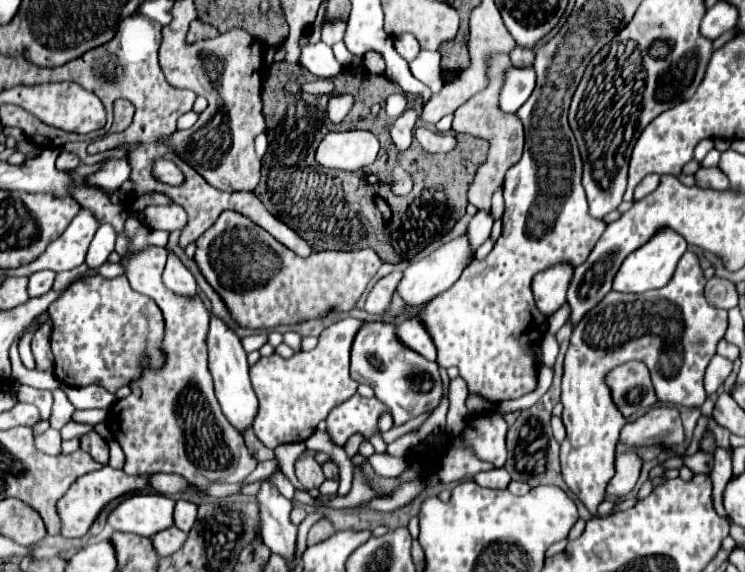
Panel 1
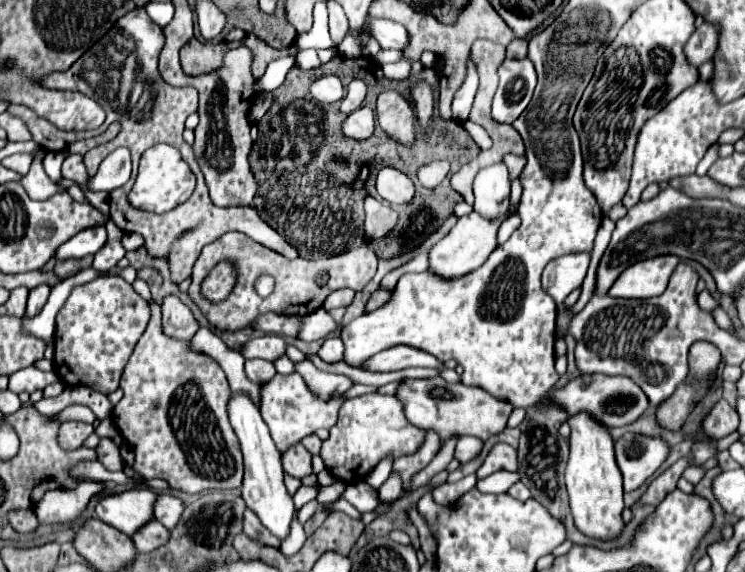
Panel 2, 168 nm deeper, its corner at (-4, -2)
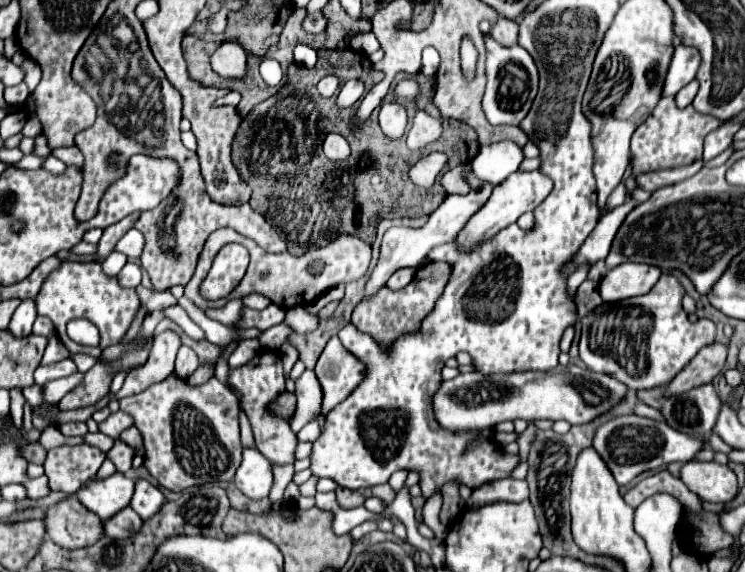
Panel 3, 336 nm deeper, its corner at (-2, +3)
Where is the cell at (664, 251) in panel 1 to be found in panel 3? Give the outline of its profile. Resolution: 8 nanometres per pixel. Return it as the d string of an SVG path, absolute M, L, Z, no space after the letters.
M620 264L602 278L600 296L604 302L620 302L624 298L648 294L660 274L662 270L658 266Z

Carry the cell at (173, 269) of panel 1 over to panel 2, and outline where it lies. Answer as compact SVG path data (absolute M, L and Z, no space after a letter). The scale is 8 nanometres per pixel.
M166 297L162 305L162 333L178 339L188 341L198 331L198 323L192 317L190 309L176 297Z

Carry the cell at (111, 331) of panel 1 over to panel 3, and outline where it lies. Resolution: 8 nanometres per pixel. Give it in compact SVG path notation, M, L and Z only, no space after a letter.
M62 262L58 270L54 270L46 282L42 284L42 290L38 292L36 308L38 314L48 316L62 340L62 344L68 348L68 352L74 354L90 354L96 356L96 348L76 344L66 334L66 324L74 318L86 318L94 322L94 326L100 330L100 346L112 346L118 344L120 338L128 332L128 326L132 326L132 318L136 318L136 310L140 310L140 300L134 288L124 288L118 284L118 278L108 278L108 274L102 272L100 264L82 264L82 262Z

